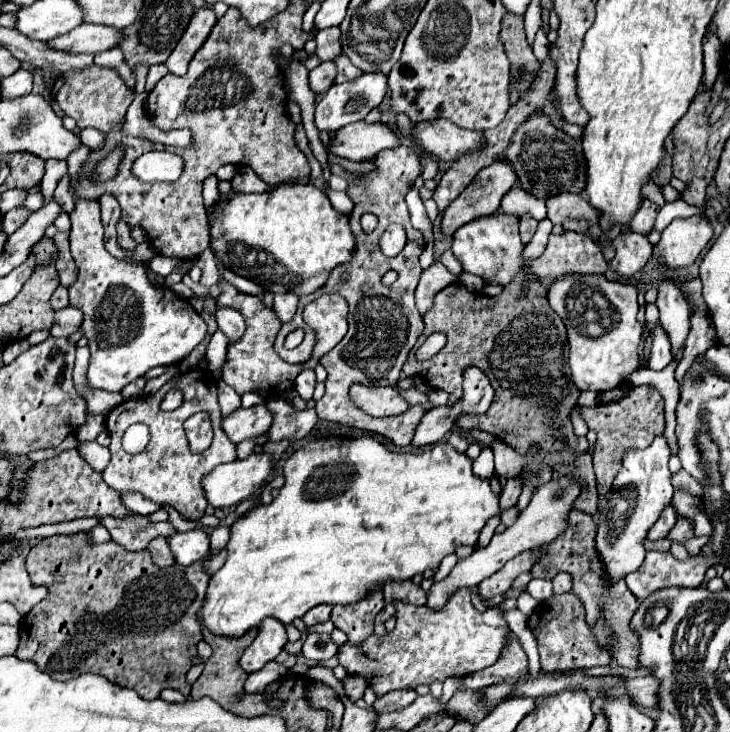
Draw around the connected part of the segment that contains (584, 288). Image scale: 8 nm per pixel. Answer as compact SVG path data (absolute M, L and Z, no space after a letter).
M568 275L548 291L550 307L560 315L568 331L572 383L584 391L614 391L634 371L640 369L638 347L644 325L638 321L638 289L608 281L604 275Z

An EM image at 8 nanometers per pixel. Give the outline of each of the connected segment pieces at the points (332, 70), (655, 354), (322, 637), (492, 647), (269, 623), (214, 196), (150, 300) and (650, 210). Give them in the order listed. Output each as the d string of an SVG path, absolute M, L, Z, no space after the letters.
M328 61L328 63L320 63L316 69L310 71L310 89L314 93L326 93L336 79L336 63Z
M660 325L654 331L654 345L650 351L650 369L654 371L662 371L670 361L672 361L672 353L670 353L670 345L668 345L668 337L664 337L664 333L660 333Z
M310 633L304 639L302 653L304 653L306 659L324 661L324 659L330 659L338 653L338 645L334 645L330 635L326 635L326 633Z
M462 587L456 593L450 595L448 603L440 609L432 609L426 605L416 607L408 603L396 601L396 627L392 633L386 633L384 637L368 637L362 645L342 645L338 653L340 665L350 675L362 675L370 683L370 687L376 691L376 695L384 695L394 689L414 689L416 685L430 685L434 679L444 681L444 677L450 677L452 673L474 673L480 669L486 669L494 665L506 647L510 639L510 627L504 619L504 615L512 609L516 609L516 599L504 599L500 605L494 605L486 611L478 611L472 605L470 589Z
M268 617L258 627L258 637L244 651L240 665L244 667L246 673L252 673L252 671L264 667L264 663L268 663L270 659L276 659L276 655L282 651L282 647L286 643L288 643L286 625L274 617Z
M210 175L208 179L204 179L204 205L210 207L214 201L218 201L218 187L216 187L218 179L216 175Z
M80 145L68 157L70 195L74 199L74 211L70 213L70 251L78 269L78 277L68 287L68 293L70 305L84 313L80 329L90 349L88 383L96 389L122 391L152 367L170 365L188 357L206 339L208 325L190 301L176 297L168 287L154 285L142 265L116 259L104 249L100 203L98 199L82 199L76 193L88 155L90 149Z
M644 199L640 211L638 211L638 213L632 217L632 221L630 221L632 231L642 233L642 235L652 233L652 229L654 229L654 221L656 221L656 217L658 217L658 211L660 211L658 205L654 205L652 201Z

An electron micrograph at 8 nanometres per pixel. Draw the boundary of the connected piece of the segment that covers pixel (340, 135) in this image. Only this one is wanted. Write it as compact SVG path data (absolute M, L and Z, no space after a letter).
M356 121L336 131L330 151L350 161L370 161L384 149L400 145L400 137L386 123Z

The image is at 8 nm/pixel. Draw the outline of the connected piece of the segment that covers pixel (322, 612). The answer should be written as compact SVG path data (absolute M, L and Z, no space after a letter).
M328 603L316 605L312 611L308 611L308 613L302 617L302 621L304 621L308 627L312 627L312 625L316 625L316 623L328 621L328 619L330 619L330 611L332 611L332 605L328 605Z

